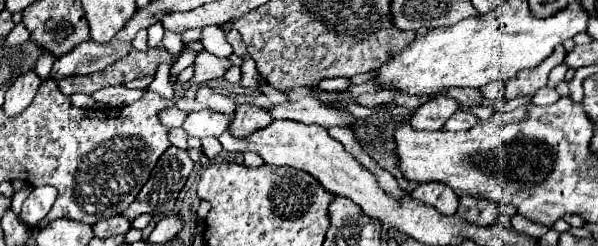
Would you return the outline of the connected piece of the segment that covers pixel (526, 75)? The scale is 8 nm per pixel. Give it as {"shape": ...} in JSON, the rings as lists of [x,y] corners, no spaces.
{"shape":[[[558,46],[540,66],[536,66],[536,70],[524,70],[520,74],[516,74],[514,78],[510,78],[506,82],[506,88],[504,88],[504,94],[506,94],[506,100],[514,100],[518,96],[532,96],[538,88],[546,86],[548,82],[548,74],[554,66],[558,66],[562,60],[564,60],[566,52],[564,52],[564,46]]]}

